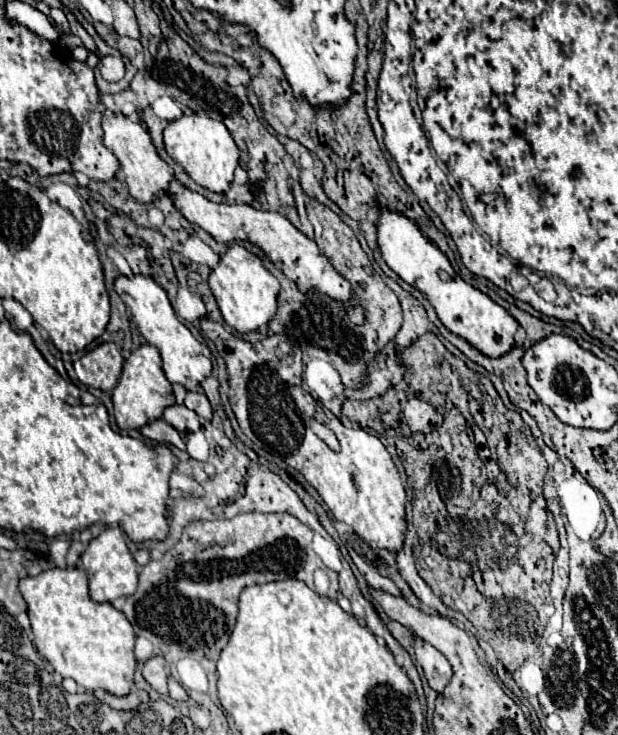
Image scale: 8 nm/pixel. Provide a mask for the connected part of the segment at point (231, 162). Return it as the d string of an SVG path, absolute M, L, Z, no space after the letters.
M185 114L171 122L165 132L167 154L203 188L223 194L233 182L233 172L239 166L239 148L233 142L227 126L219 120L207 118L205 114Z

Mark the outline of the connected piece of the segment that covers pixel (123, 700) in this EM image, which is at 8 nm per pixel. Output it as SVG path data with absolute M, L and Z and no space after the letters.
M105 692L103 700L105 700L111 708L115 708L115 710L135 710L135 708L141 704L137 692L131 692L131 694L127 694L127 696L115 696L115 694L107 694L107 692Z

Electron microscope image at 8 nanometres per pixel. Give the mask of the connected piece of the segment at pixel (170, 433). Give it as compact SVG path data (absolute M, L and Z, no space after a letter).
M163 418L145 424L141 428L141 434L147 436L147 438L151 438L151 440L157 440L157 442L163 442L163 444L173 444L179 450L185 450L185 442L181 440L179 432L171 424L167 424Z

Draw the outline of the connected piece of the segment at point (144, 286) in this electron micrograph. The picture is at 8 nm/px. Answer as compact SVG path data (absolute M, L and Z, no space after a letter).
M145 274L117 276L113 282L113 288L125 302L127 310L131 312L131 322L137 326L141 336L159 350L163 372L171 384L179 382L187 390L193 390L211 374L211 360L203 354L203 346L189 332L189 328L185 328L179 322L169 302L167 292L151 276L145 276Z

